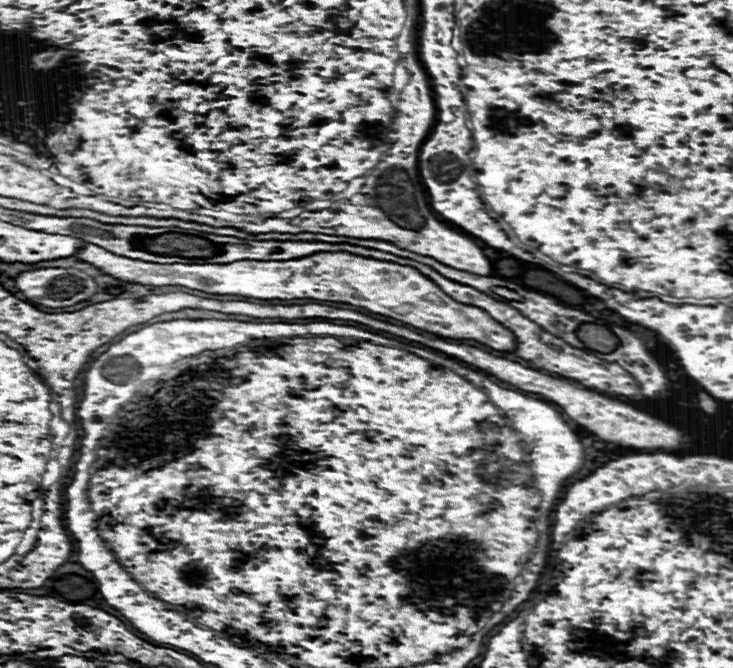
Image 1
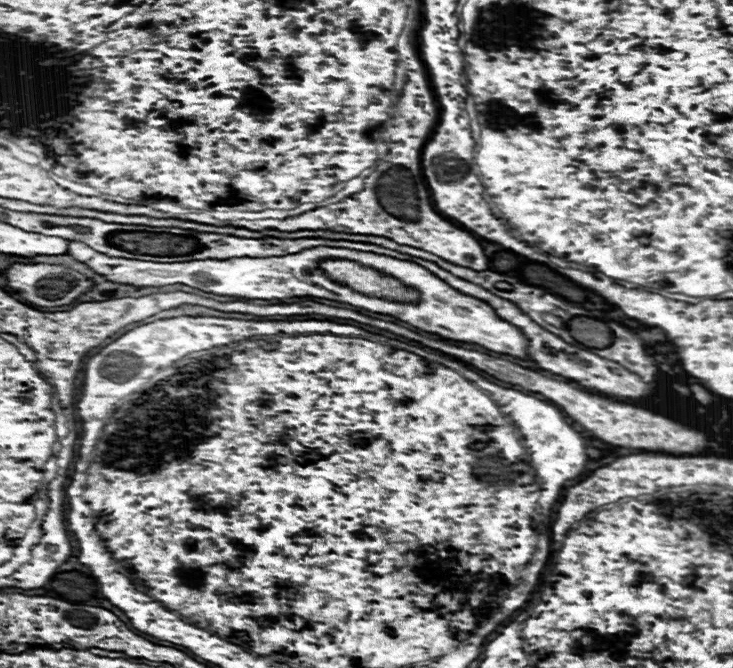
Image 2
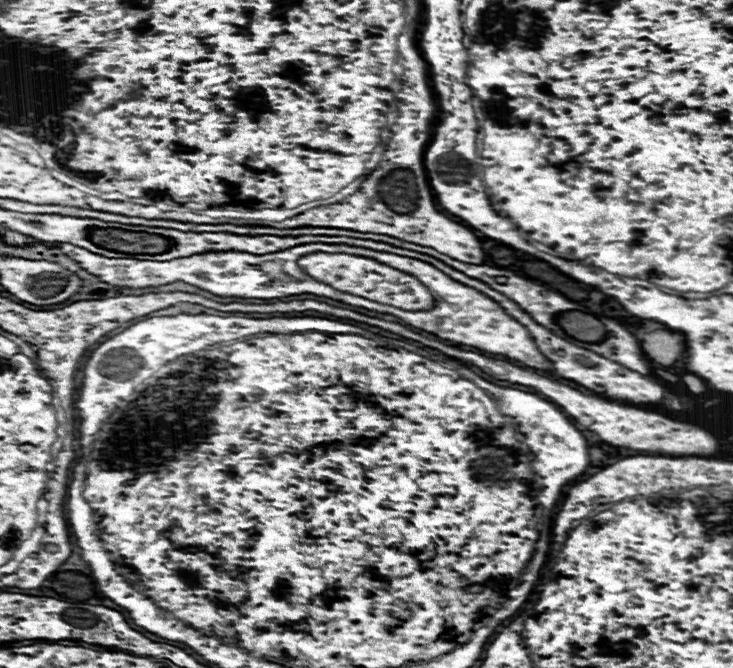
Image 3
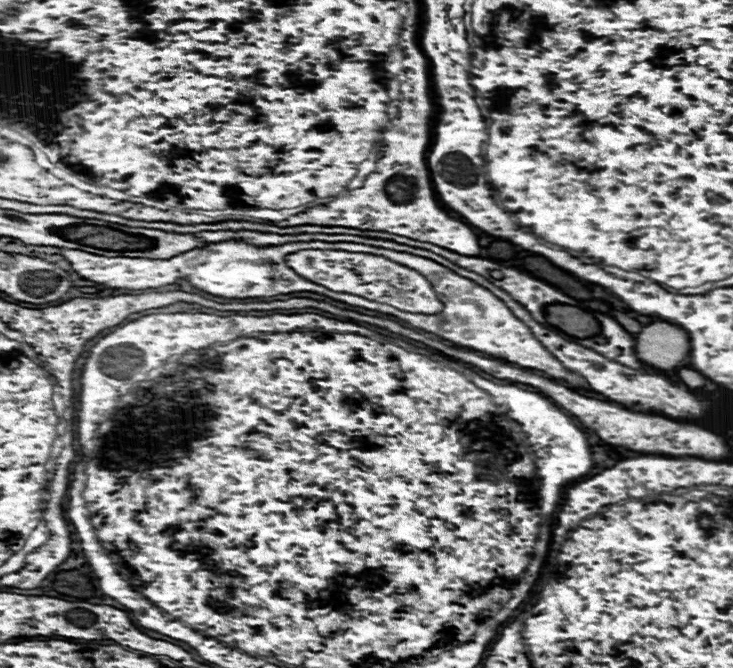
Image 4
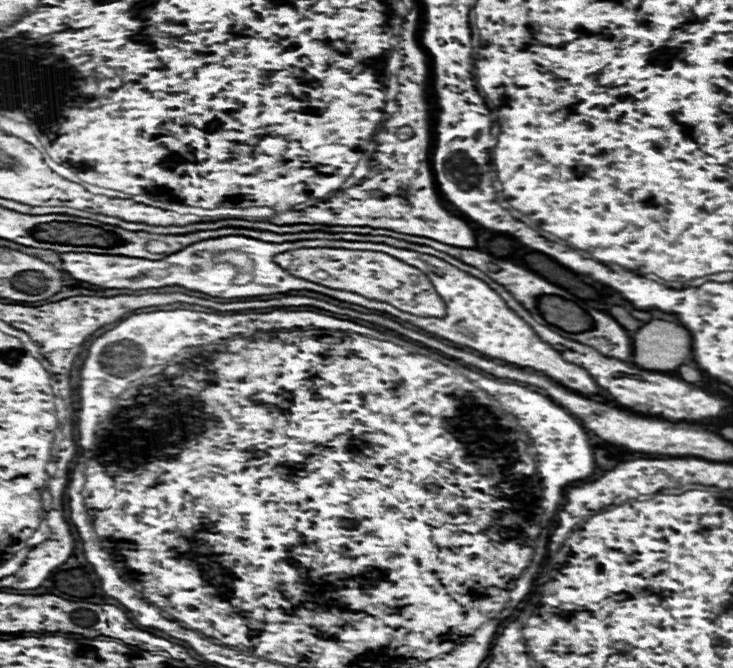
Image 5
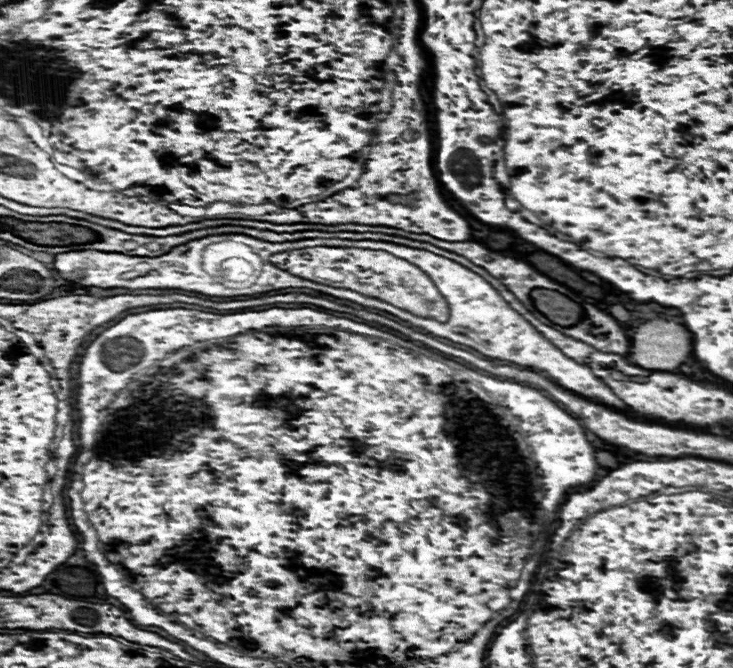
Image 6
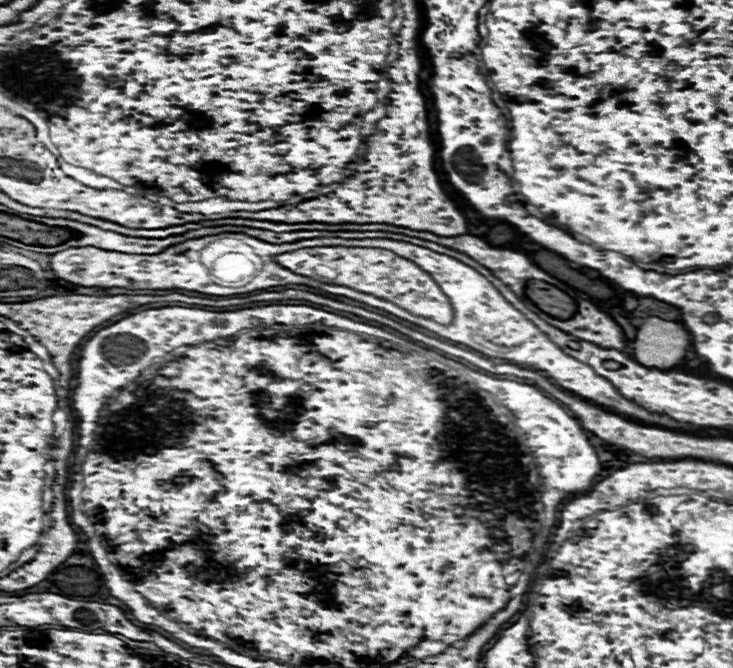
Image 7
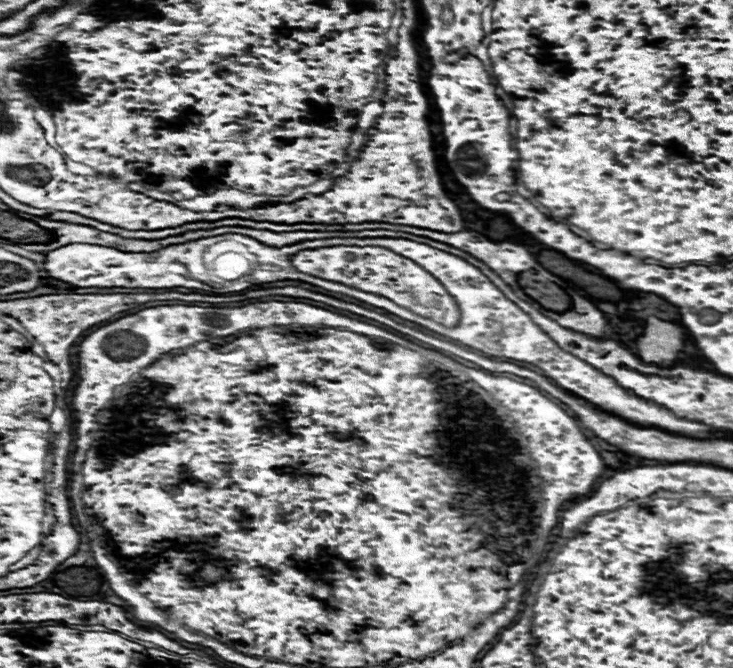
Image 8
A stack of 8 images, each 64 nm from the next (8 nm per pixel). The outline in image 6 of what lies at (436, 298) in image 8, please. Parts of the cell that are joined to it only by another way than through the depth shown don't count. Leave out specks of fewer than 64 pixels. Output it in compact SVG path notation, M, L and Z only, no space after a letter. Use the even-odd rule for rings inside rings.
M318 246L318 248L302 248L302 250L290 250L270 256L274 266L324 284L332 288L348 288L358 294L384 300L388 304L394 304L396 308L402 308L414 316L422 318L434 318L438 322L448 320L448 304L444 296L438 292L434 282L414 264L400 260L388 252L382 250L360 250L360 248L330 248L330 246Z

